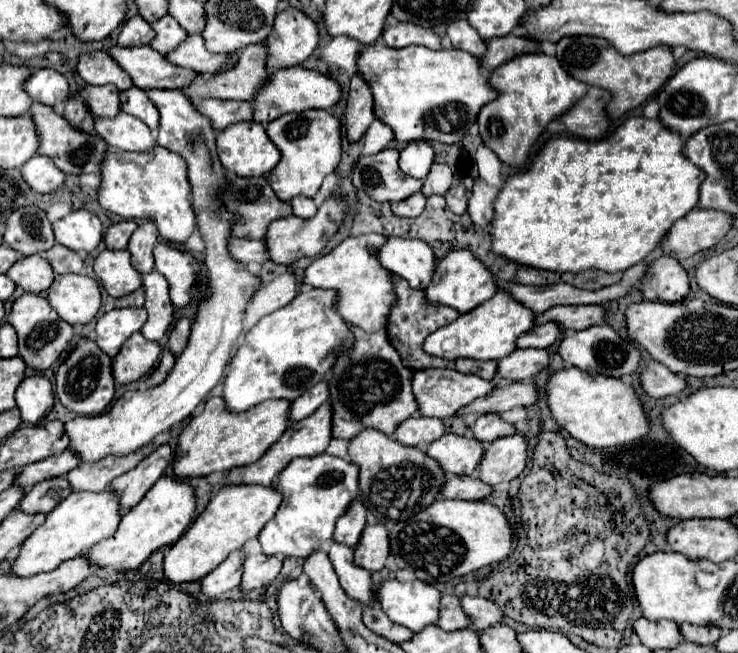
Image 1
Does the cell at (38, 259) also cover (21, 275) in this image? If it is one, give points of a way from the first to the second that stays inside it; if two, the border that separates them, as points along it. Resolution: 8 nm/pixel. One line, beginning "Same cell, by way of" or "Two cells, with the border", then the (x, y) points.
Same cell, by way of (28, 266)

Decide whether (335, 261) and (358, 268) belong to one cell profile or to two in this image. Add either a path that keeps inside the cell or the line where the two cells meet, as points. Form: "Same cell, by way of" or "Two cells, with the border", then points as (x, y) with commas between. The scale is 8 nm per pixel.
Same cell, by way of (346, 259)

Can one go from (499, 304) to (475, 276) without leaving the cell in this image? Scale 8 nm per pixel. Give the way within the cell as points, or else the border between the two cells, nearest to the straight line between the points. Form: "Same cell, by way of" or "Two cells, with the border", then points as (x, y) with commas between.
Two cells, with the border (460, 314), (474, 310), (483, 302), (490, 300), (497, 293), (497, 290), (500, 289)

